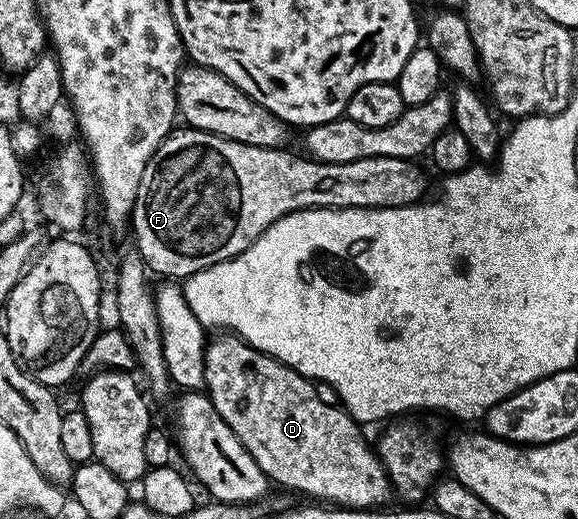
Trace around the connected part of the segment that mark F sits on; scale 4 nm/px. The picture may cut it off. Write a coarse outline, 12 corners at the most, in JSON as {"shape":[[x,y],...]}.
{"shape":[[183,126],[132,232],[185,281],[288,213],[423,202],[413,159],[325,163]]}

